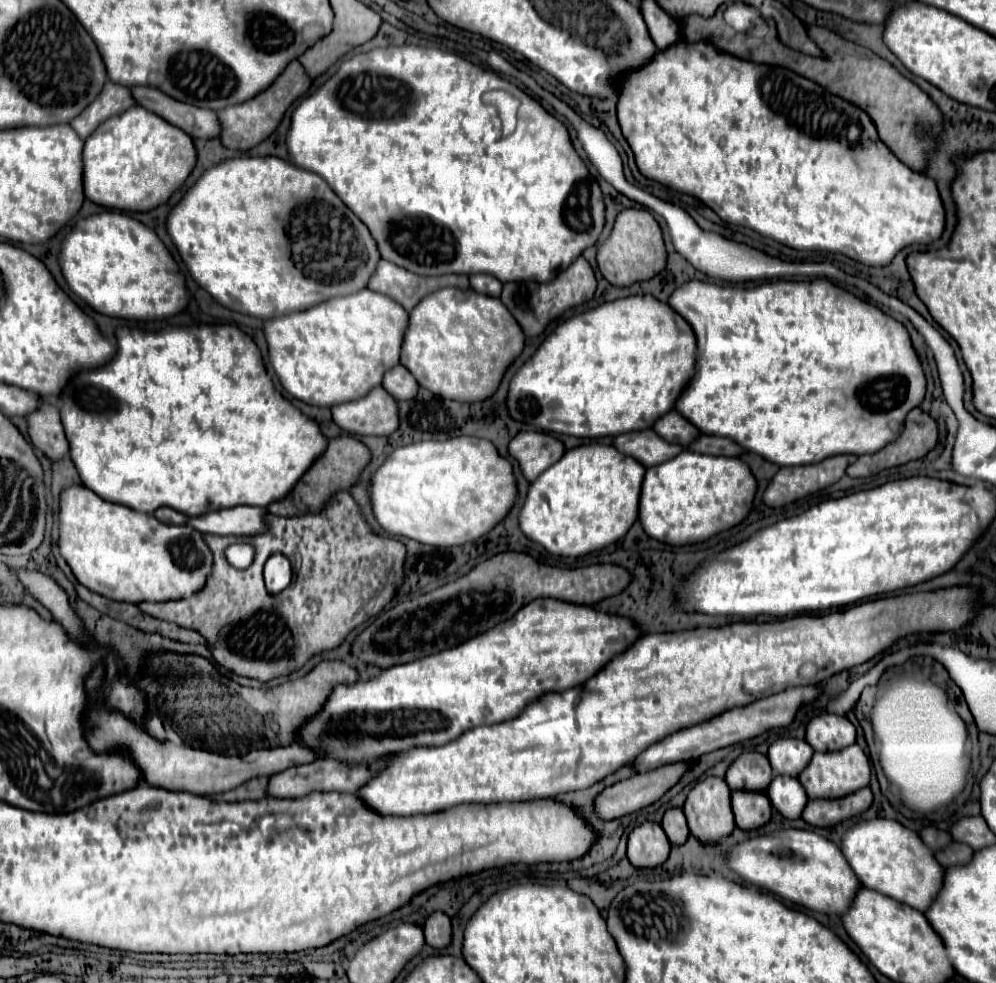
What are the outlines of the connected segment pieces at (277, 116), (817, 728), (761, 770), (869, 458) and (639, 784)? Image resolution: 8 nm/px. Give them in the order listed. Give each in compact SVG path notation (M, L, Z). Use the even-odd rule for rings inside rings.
M293 60L287 64L287 68L281 72L281 76L263 92L259 92L257 96L241 102L241 104L233 104L227 106L223 110L217 112L219 124L221 124L221 132L219 132L219 140L225 148L233 148L233 150L247 150L255 144L259 144L261 140L265 140L281 122L285 110L289 108L289 104L299 98L301 94L305 94L311 86L311 78L305 74L303 66Z
M823 712L807 722L805 740L817 752L835 752L837 748L855 742L855 726L845 716Z
M759 752L741 754L725 774L729 788L753 788L759 792L769 786L771 778L773 770L769 766L769 760Z
M913 408L903 424L903 432L897 440L887 444L875 454L863 454L855 464L847 468L851 478L861 478L869 474L877 474L879 470L887 470L909 460L917 460L925 456L937 442L937 422L919 408Z
M685 762L685 764L667 764L665 768L657 768L653 772L635 774L635 776L627 778L631 782L617 782L617 784L605 788L603 792L599 792L595 796L595 816L599 820L603 820L603 822L609 822L609 820L621 818L621 816L625 816L629 812L635 812L639 808L645 808L645 806L657 802L683 776L683 772L687 770L687 766L689 766L689 762Z

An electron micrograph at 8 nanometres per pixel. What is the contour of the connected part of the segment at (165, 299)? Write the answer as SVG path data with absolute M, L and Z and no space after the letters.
M123 212L81 218L59 246L59 266L69 288L93 310L125 320L159 320L187 306L185 280L153 230Z

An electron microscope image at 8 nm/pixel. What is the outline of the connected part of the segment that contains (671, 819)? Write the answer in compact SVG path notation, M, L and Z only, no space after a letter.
M669 808L663 814L661 826L663 826L663 830L665 830L671 844L683 844L687 840L687 836L689 836L687 820L685 820L685 814L683 814L681 808Z

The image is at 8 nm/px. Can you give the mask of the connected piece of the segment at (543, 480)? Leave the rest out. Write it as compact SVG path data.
M585 444L585 446L577 446L577 448L571 448L563 454L561 460L557 460L553 466L549 466L545 472L541 472L537 476L537 480L529 486L527 490L527 496L525 496L525 502L519 510L519 530L533 542L537 542L539 546L543 546L547 552L551 554L557 554L557 556L585 556L589 552L595 552L611 542L617 542L619 538L625 536L625 532L631 528L631 524L637 520L637 506L639 506L639 492L641 492L641 482L643 482L643 474L645 474L645 466L643 464L637 464L637 460L629 458L629 456L621 456L615 448L611 446L605 446L605 444Z

